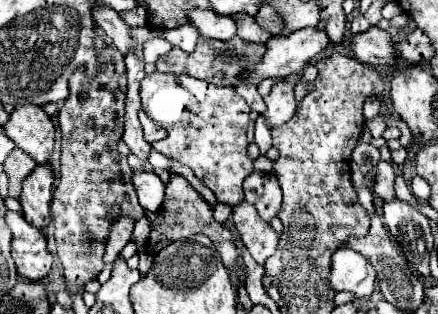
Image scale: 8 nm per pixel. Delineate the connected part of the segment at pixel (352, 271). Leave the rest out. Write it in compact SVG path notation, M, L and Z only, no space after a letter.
M338 248L332 256L328 284L332 290L352 292L358 298L370 296L377 275L370 261L362 254L348 248Z

